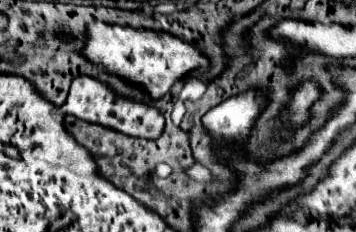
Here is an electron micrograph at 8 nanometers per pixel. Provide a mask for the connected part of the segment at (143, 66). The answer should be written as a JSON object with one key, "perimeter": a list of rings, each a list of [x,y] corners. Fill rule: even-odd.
{"perimeter":[[[94,23],[88,27],[88,39],[84,47],[84,55],[94,63],[104,63],[104,67],[120,77],[142,85],[150,91],[152,99],[168,93],[170,87],[178,77],[188,71],[200,69],[206,65],[206,59],[188,43],[168,35],[168,33],[154,33],[142,29],[128,29],[120,25],[104,25]]]}

